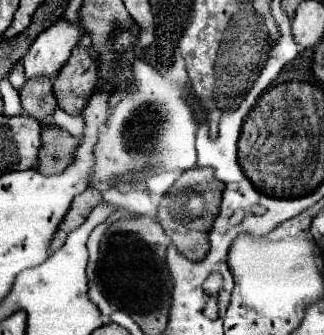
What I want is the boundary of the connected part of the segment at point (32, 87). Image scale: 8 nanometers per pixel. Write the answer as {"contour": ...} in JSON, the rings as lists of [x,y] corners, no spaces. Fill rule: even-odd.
{"contour":[[[28,79],[26,85],[20,89],[20,99],[24,111],[38,119],[40,123],[46,123],[54,111],[56,111],[56,97],[52,93],[52,81],[44,79]]]}

